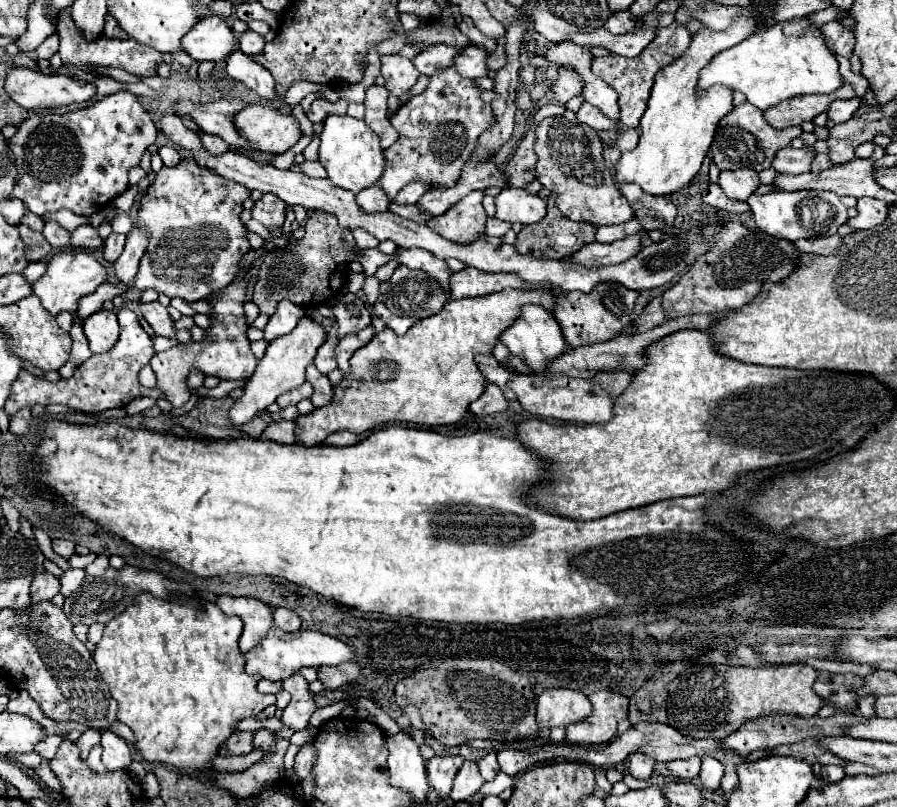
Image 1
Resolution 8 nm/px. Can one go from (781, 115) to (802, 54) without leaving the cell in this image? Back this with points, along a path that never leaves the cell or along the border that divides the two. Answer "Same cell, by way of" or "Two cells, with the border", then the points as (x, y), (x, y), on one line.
Two cells, with the border (764, 112), (771, 107), (777, 106), (779, 103), (785, 102), (787, 99), (797, 98), (801, 95), (834, 93), (841, 85), (844, 85), (844, 82)

